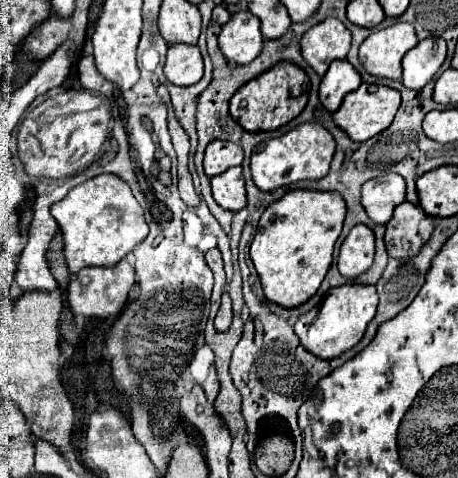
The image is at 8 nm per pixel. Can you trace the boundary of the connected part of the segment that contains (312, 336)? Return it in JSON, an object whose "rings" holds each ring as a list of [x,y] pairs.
{"rings":[[[365,284],[337,286],[327,292],[325,300],[319,306],[309,310],[295,322],[295,334],[299,334],[299,340],[309,352],[317,354],[319,358],[335,358],[363,338],[367,324],[375,316],[375,310],[377,310],[375,286]]]}

